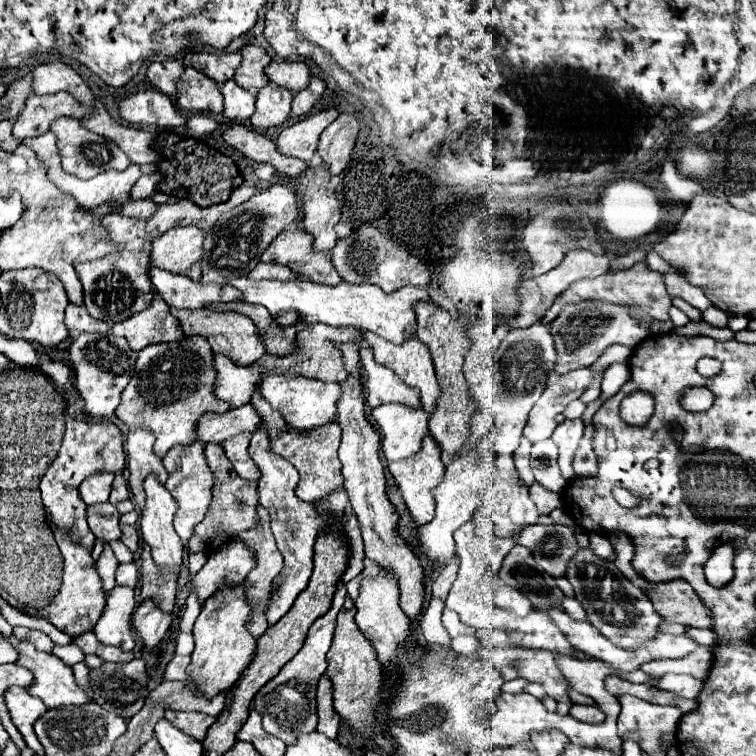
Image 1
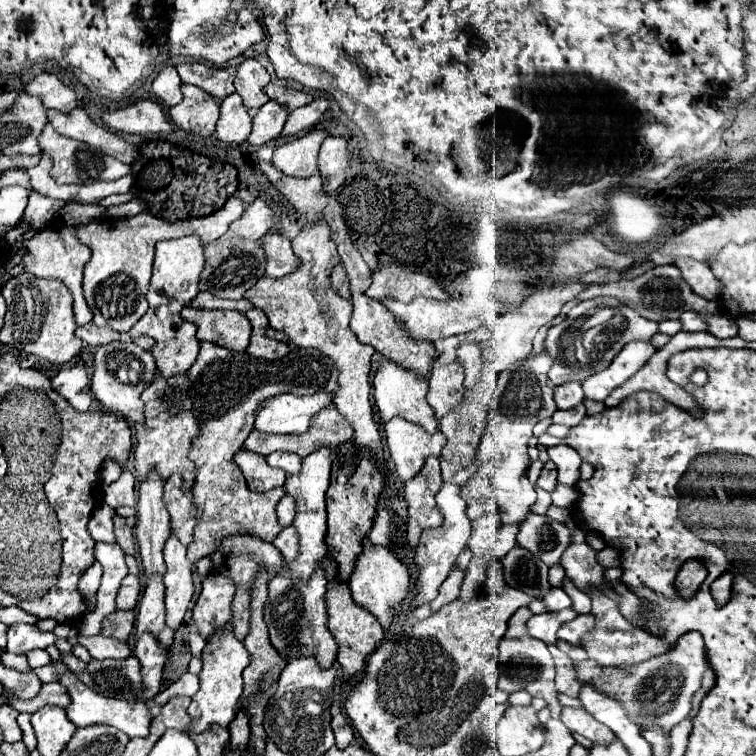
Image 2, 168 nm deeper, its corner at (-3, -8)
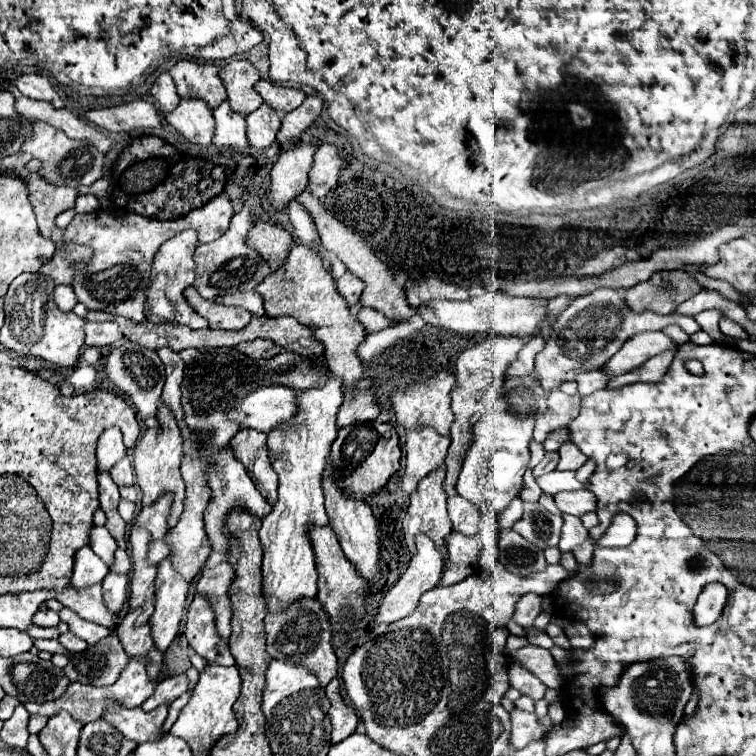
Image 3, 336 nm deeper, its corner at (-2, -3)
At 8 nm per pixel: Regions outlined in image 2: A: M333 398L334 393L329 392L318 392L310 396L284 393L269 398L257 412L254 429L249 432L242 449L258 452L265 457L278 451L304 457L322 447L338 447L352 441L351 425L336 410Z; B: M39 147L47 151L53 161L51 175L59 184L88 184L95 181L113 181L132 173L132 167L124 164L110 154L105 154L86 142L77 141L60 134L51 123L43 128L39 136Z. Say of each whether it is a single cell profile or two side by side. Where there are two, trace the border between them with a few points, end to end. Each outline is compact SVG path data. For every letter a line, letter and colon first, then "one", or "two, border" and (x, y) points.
A: two, border (332, 403), (313, 418), (309, 428), (303, 433), (267, 433), (253, 429)
B: one

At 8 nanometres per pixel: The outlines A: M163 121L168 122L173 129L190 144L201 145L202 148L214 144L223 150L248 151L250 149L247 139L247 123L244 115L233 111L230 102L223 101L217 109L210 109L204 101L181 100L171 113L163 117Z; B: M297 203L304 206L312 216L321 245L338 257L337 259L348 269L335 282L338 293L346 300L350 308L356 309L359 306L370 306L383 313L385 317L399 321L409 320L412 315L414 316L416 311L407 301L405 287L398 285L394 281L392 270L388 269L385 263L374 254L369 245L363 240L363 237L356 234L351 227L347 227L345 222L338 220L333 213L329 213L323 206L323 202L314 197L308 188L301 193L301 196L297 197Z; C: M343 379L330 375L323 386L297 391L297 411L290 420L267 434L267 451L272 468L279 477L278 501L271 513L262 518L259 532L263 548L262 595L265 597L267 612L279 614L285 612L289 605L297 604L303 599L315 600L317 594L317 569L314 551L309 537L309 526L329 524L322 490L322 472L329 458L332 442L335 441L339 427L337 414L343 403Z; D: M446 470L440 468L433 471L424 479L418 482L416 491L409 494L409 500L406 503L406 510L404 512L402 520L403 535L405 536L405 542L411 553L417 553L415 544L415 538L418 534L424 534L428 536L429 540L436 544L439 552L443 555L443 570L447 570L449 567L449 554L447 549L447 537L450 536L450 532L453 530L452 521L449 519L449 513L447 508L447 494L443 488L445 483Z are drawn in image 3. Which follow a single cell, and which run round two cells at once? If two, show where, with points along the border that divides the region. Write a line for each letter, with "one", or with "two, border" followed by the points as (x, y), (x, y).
A: two, border (213, 110), (212, 115), (215, 122), (212, 137), (213, 143)
B: two, border (347, 270), (355, 274), (364, 284), (359, 305)
C: one
D: one

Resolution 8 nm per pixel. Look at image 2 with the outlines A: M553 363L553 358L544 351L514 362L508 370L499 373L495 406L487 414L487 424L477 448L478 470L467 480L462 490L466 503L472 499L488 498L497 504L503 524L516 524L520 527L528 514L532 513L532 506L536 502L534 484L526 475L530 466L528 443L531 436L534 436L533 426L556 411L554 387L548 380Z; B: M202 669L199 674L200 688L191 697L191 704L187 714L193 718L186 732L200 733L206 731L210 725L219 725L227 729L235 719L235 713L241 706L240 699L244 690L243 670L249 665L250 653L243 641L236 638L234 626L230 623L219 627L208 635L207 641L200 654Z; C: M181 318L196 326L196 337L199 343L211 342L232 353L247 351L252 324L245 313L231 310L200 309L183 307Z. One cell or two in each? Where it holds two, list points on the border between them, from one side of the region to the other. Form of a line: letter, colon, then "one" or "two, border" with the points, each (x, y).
A: one
B: one
C: one

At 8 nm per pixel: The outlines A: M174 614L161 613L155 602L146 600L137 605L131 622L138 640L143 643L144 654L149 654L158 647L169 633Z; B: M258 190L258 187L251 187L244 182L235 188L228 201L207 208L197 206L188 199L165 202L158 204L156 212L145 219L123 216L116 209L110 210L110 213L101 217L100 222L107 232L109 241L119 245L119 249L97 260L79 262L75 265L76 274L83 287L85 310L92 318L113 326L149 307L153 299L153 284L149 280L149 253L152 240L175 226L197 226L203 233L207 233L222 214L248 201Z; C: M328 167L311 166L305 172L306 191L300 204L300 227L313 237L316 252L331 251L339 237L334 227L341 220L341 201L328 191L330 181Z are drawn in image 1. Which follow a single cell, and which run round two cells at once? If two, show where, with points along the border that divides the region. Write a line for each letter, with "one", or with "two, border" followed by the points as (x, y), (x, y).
A: one
B: one
C: one

